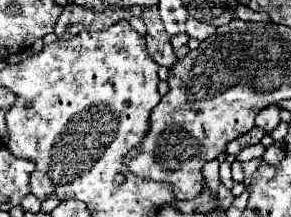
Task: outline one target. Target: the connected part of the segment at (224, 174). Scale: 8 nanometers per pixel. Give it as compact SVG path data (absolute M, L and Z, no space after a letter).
M223 161L220 164L219 178L220 178L220 181L225 185L227 189L229 190L232 189L234 185L234 181L231 175L231 163L229 163L228 161Z

